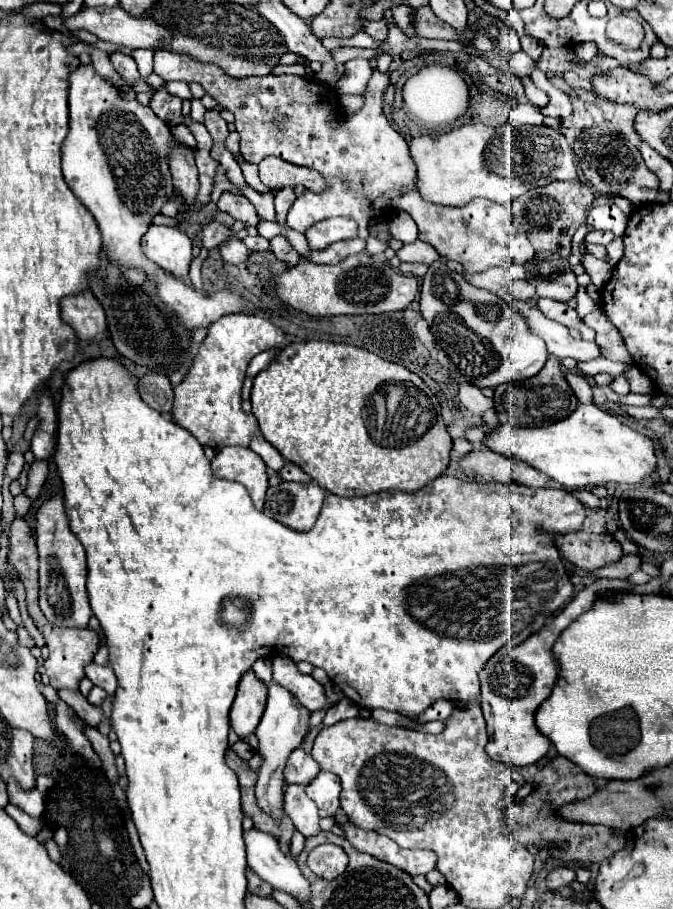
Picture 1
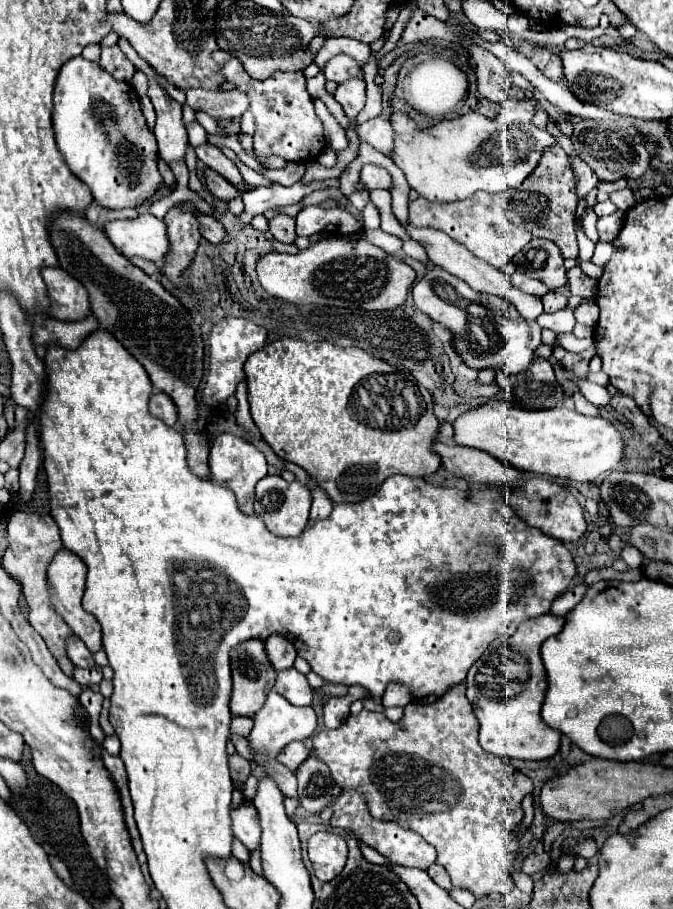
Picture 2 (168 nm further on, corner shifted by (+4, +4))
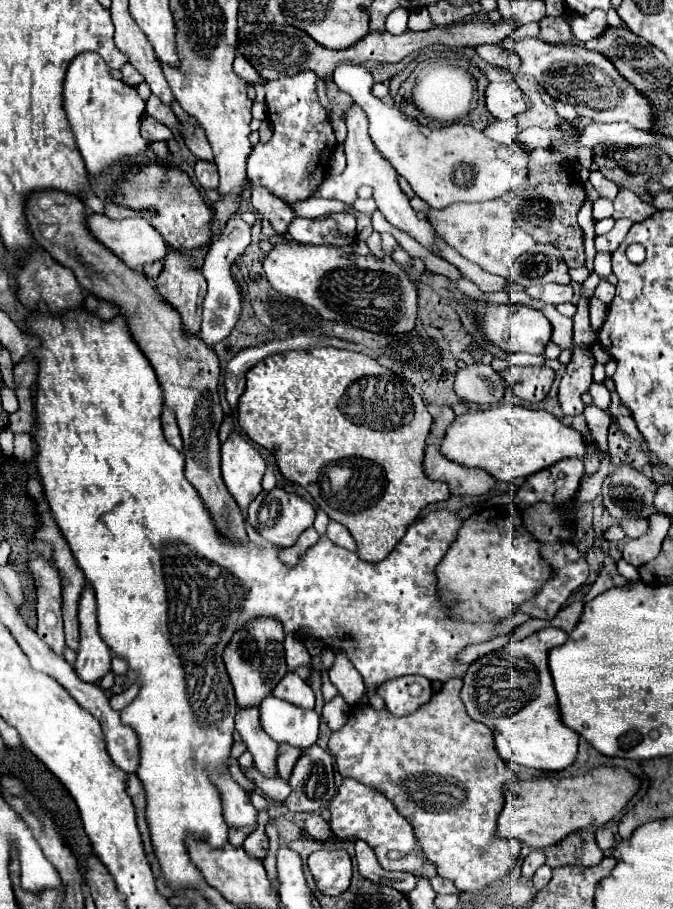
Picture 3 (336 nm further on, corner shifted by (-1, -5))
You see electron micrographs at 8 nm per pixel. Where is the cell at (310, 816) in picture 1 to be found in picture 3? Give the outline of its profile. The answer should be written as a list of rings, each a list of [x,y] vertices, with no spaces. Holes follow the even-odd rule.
[[[240,709],[236,715],[236,731],[240,733],[242,741],[246,743],[248,751],[254,757],[254,767],[264,777],[278,777],[276,773],[276,759],[278,759],[278,743],[272,741],[262,725],[258,709]]]

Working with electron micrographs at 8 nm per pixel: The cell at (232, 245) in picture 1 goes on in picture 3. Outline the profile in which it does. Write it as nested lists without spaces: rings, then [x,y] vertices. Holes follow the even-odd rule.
[[[144,165],[136,171],[130,171],[120,183],[120,191],[114,201],[130,209],[154,209],[156,217],[150,221],[166,239],[168,245],[176,249],[200,249],[212,241],[212,211],[202,201],[200,193],[188,179],[188,175],[176,167],[162,165]]]

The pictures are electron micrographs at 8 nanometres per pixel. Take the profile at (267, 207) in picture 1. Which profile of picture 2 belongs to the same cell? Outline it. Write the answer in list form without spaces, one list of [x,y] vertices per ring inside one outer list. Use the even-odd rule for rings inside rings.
[[[205,144],[205,146],[197,146],[195,152],[197,152],[197,158],[199,158],[205,166],[209,166],[209,168],[213,168],[215,172],[223,174],[223,178],[227,178],[229,182],[233,182],[233,184],[245,184],[245,180],[241,178],[237,166],[235,166],[219,148],[215,148],[215,146],[211,146],[211,144]]]

